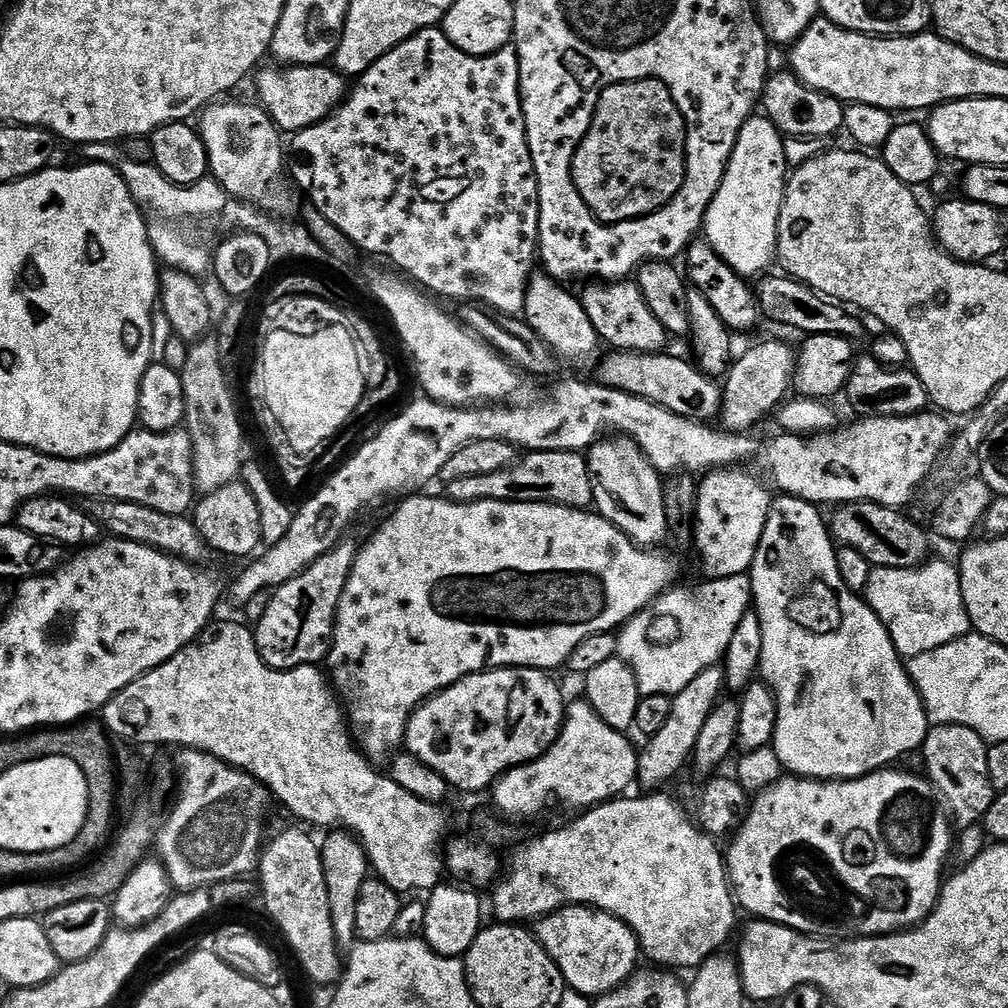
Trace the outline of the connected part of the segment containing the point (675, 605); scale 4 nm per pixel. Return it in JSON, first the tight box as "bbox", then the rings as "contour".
{"bbox":[618,575,753,697],"contour":[[[751,575],[712,578],[704,583],[708,584],[697,592],[673,587],[619,629],[618,656],[634,670],[641,697],[676,696],[702,670],[717,667],[730,646],[735,628],[753,607]]]}

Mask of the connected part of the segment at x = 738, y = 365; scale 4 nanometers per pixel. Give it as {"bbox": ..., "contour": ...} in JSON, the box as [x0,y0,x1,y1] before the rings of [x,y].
{"bbox":[718,340,798,434],"contour":[[[768,340],[765,344],[756,344],[749,352],[739,353],[738,359],[729,367],[722,384],[724,402],[720,405],[718,417],[723,431],[748,434],[763,416],[777,411],[785,403],[796,379],[798,352],[780,340]]]}

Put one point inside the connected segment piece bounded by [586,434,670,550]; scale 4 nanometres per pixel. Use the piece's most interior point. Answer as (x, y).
(617, 465)

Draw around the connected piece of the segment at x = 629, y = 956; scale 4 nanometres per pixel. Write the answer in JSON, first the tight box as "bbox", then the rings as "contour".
{"bbox":[534,904,642,998],"contour":[[[570,904],[566,908],[560,908],[548,916],[541,916],[534,924],[536,941],[550,954],[552,961],[558,966],[558,970],[564,976],[565,985],[571,991],[589,998],[599,998],[608,995],[616,988],[621,988],[637,971],[636,963],[642,960],[640,944],[636,936],[616,916],[603,912],[601,908],[589,908],[586,904]]]}

